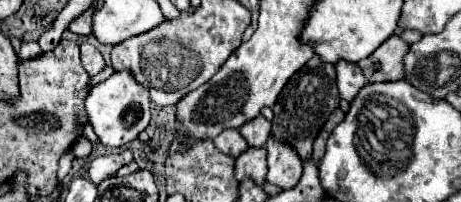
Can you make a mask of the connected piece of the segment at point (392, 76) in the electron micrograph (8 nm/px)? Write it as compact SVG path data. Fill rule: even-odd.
M398 35L386 39L370 57L358 63L368 83L382 81L398 81L404 75L402 57L408 51L408 43L404 43Z

